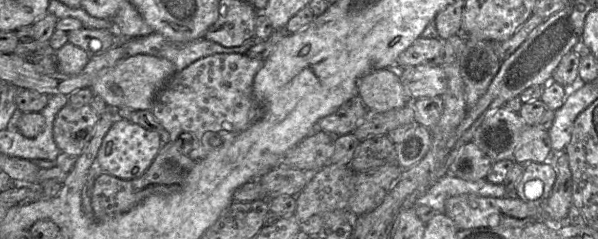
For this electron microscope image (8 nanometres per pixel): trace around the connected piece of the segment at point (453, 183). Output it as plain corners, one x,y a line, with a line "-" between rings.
446,174
416,201
416,206
429,206
438,213
443,213
444,204
448,198
465,194
493,198
504,198
509,195
503,183
493,184
485,179
466,181

